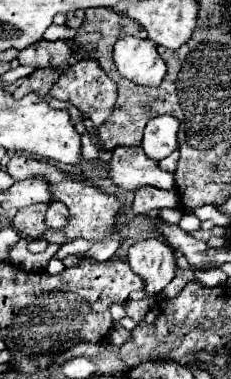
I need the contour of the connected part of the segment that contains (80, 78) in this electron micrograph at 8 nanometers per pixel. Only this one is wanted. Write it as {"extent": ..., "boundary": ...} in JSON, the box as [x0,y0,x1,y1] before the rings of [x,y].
{"extent":[49,60,117,128],"boundary":[[[83,60],[83,62],[69,66],[65,72],[59,74],[57,82],[49,90],[49,96],[75,104],[81,110],[83,118],[91,120],[93,128],[99,128],[109,118],[109,114],[113,112],[113,106],[117,100],[117,86],[115,86],[115,82],[109,80],[109,76],[101,70],[101,66],[97,62]]]}

